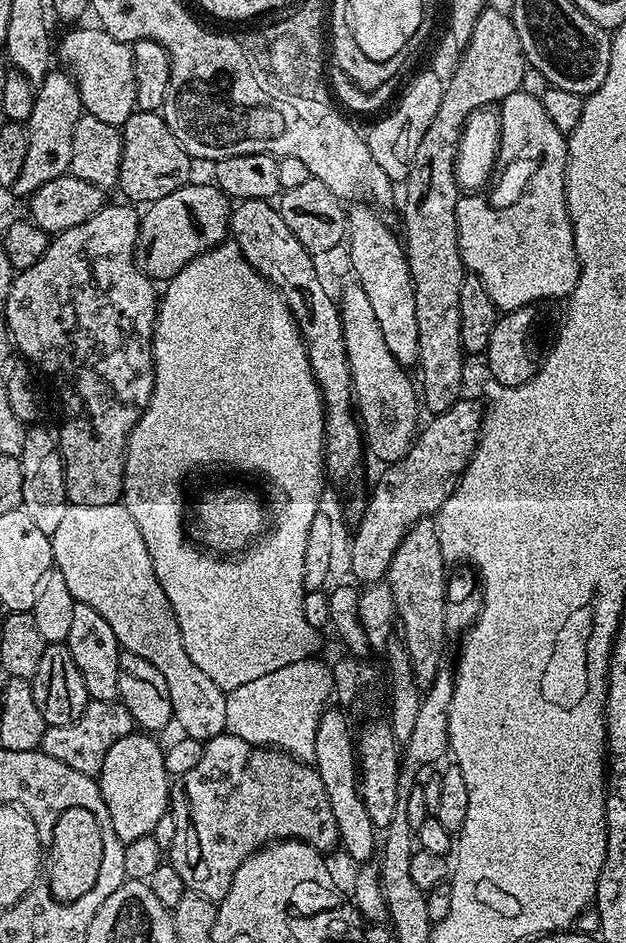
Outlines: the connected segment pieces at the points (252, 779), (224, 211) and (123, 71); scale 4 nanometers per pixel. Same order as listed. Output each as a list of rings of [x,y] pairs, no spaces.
[[[227,734],[214,736],[205,743],[202,750],[202,759],[198,761],[198,766],[194,766],[194,770],[190,770],[190,774],[183,776],[181,784],[184,785],[181,786],[180,792],[173,791],[170,796],[170,811],[178,826],[170,849],[170,863],[174,866],[174,870],[178,870],[178,874],[182,874],[182,882],[187,891],[202,894],[213,902],[224,899],[224,895],[230,890],[238,866],[242,866],[242,862],[246,862],[246,858],[250,858],[255,852],[268,847],[269,844],[282,840],[301,840],[310,845],[311,848],[316,848],[322,854],[327,853],[327,848],[333,847],[335,849],[339,845],[338,822],[334,820],[334,814],[330,808],[330,798],[326,796],[326,786],[322,786],[322,778],[317,774],[311,763],[297,760],[288,752],[277,750],[274,747],[257,746],[243,741],[240,737]]]
[[[186,183],[174,194],[158,198],[143,209],[136,239],[136,264],[154,282],[167,282],[195,256],[201,256],[230,236],[230,200],[213,183]]]
[[[99,26],[76,28],[65,34],[56,48],[57,57],[66,64],[67,71],[79,88],[85,113],[121,127],[136,110],[137,86],[134,84],[134,62],[131,47],[114,38]]]

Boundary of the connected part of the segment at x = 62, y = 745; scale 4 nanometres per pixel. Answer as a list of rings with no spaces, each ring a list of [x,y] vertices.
[[[93,700],[85,707],[85,712],[70,725],[54,725],[44,731],[42,750],[50,758],[58,758],[58,762],[66,762],[74,770],[95,777],[102,770],[102,762],[106,758],[106,750],[118,742],[118,738],[131,736],[134,732],[132,715],[126,706],[110,700]]]

